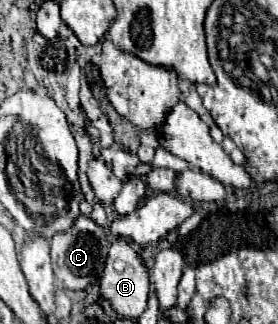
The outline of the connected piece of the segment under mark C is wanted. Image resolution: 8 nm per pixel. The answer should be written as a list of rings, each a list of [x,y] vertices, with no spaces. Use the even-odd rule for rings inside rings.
[[[80,215],[78,219],[74,219],[74,227],[70,227],[70,231],[58,231],[58,235],[52,237],[54,275],[66,289],[84,289],[86,285],[98,281],[104,269],[106,255],[108,255],[106,233],[100,225],[96,225],[86,215]]]

